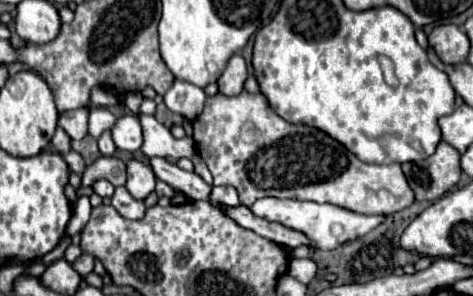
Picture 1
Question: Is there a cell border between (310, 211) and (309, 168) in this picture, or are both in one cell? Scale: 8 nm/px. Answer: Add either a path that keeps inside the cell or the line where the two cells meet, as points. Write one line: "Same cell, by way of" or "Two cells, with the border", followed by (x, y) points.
Two cells, with the border (256, 201), (260, 198), (276, 197), (312, 201), (318, 204), (328, 203), (365, 215)

